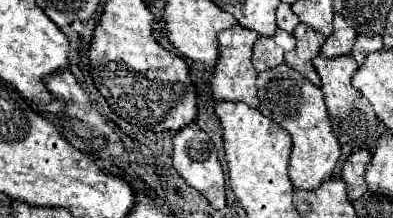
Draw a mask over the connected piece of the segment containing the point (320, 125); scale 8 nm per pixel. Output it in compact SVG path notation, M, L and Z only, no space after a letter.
M286 63L258 73L256 87L260 99L258 109L262 111L262 115L276 121L292 137L292 155L288 161L290 181L300 189L320 187L324 179L334 175L334 167L340 157L340 143L332 133L322 91L316 85L312 85L302 73L298 73Z

